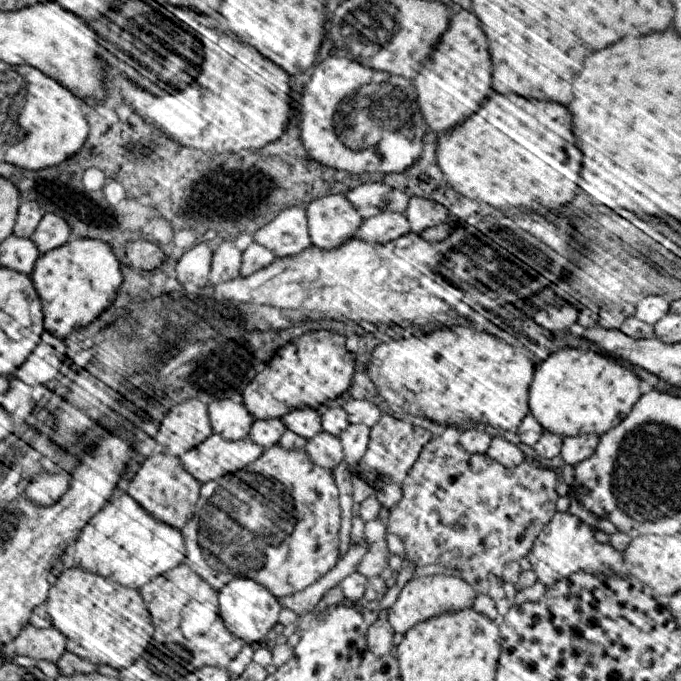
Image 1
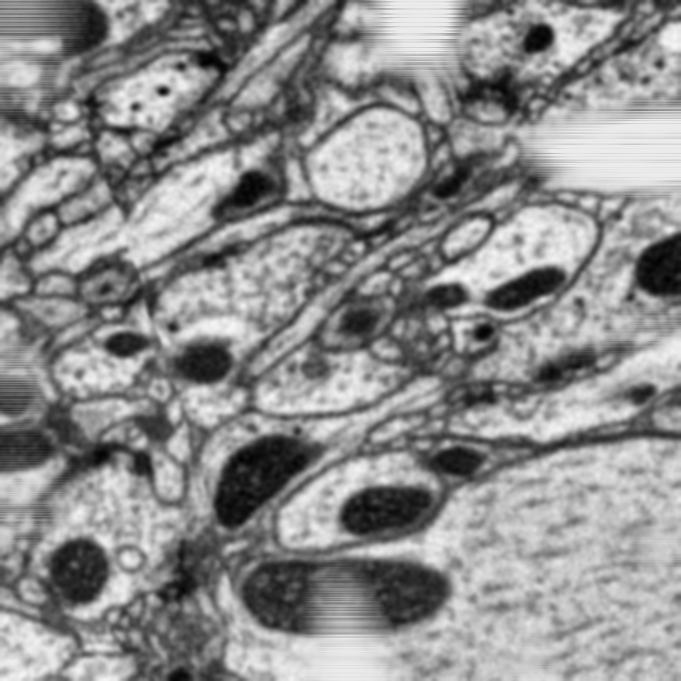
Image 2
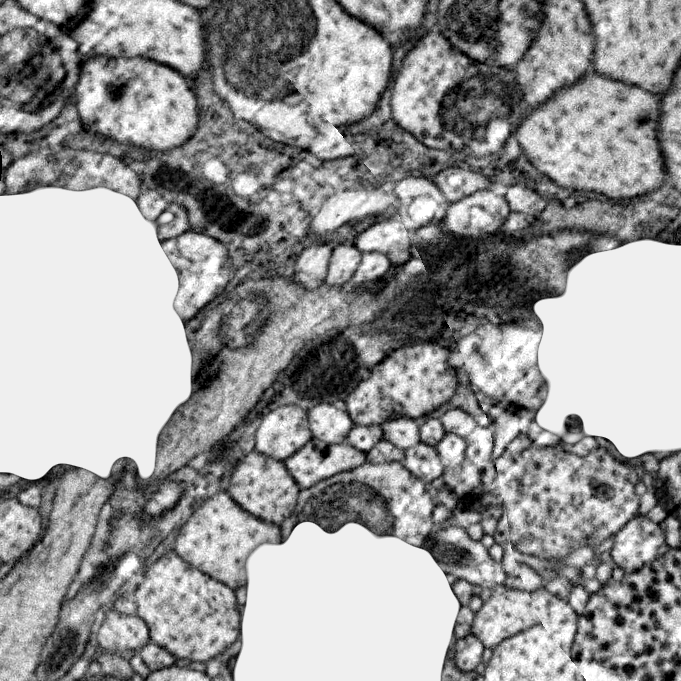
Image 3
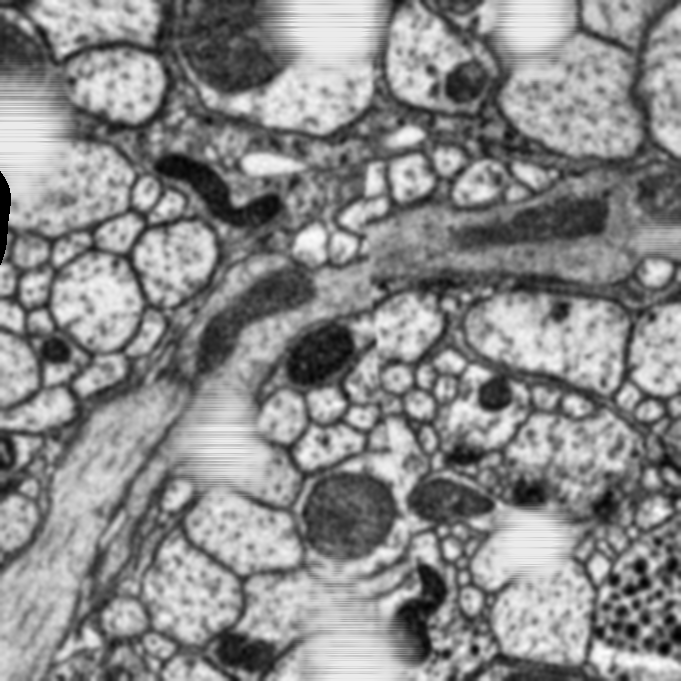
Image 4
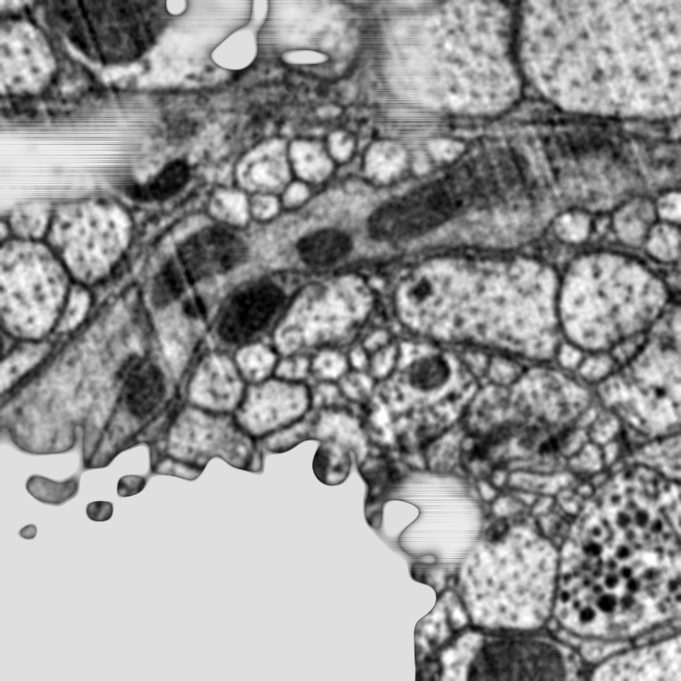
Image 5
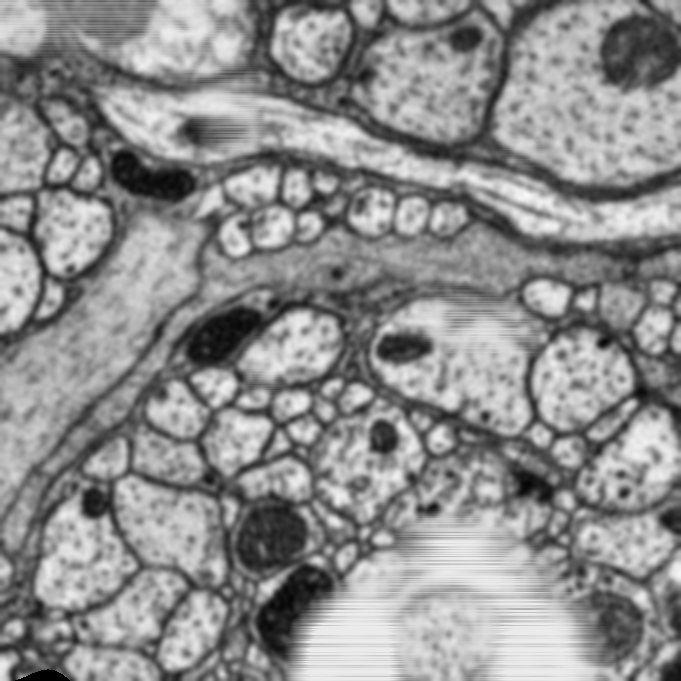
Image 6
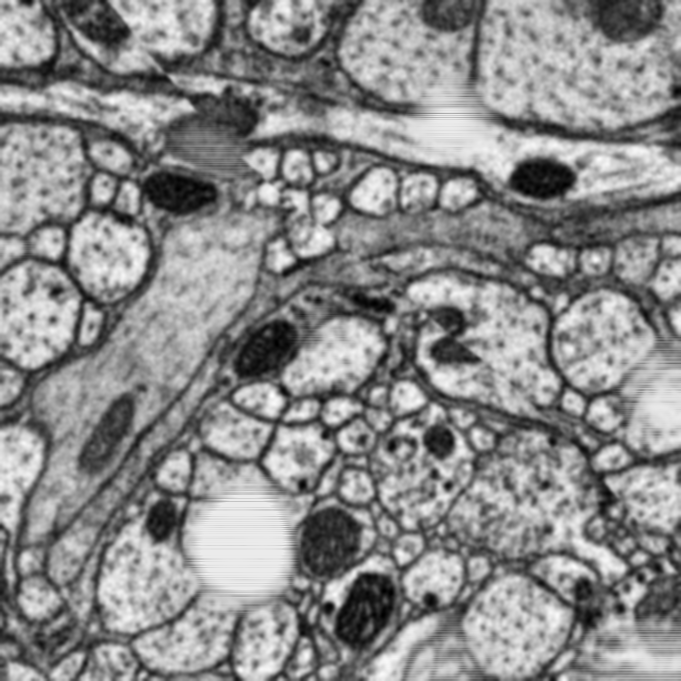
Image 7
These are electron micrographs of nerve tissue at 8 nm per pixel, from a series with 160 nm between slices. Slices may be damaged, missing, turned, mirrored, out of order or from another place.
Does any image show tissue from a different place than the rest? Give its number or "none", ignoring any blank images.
2

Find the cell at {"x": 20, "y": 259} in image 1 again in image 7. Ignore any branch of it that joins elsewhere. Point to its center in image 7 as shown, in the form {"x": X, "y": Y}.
{"x": 48, "y": 243}

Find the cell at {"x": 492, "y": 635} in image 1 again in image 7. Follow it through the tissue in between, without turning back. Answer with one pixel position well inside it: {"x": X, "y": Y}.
{"x": 512, "y": 628}

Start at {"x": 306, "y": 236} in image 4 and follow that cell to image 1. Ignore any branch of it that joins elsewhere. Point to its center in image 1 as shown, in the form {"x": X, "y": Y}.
{"x": 193, "y": 267}

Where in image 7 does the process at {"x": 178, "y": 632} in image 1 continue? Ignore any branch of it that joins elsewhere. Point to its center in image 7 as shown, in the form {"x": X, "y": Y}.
{"x": 201, "y": 637}

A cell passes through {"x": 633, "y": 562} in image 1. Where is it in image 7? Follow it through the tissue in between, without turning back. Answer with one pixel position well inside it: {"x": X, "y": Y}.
{"x": 652, "y": 498}

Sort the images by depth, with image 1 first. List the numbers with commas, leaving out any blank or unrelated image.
1, 3, 4, 5, 6, 7

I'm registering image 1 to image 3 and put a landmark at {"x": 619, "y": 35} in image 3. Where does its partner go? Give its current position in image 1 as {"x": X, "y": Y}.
{"x": 505, "y": 39}

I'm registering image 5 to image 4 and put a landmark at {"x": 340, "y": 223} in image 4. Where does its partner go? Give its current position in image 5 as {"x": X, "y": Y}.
{"x": 258, "y": 184}

